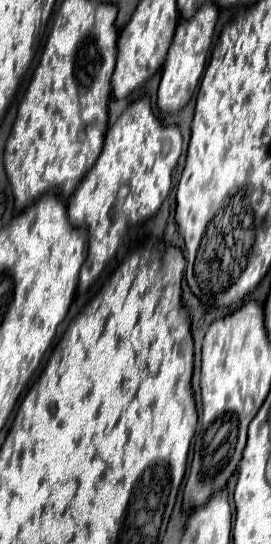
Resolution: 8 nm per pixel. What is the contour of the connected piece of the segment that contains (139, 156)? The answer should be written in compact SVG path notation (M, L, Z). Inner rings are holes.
M142 96L138 100L134 100L122 114L120 118L114 122L114 126L110 126L106 140L104 140L104 148L100 158L96 160L96 164L92 166L92 170L84 176L84 180L78 184L78 188L74 190L70 202L68 202L68 218L72 226L86 226L88 228L88 258L80 270L80 282L78 288L80 292L86 292L100 276L100 272L104 270L104 266L114 258L118 246L122 244L122 238L128 230L130 224L138 224L142 220L152 218L160 204L166 200L168 192L170 192L170 184L172 184L172 170L180 158L182 152L182 134L180 128L176 126L164 126L150 108L150 98ZM120 188L126 188L128 194L126 198L120 198Z

